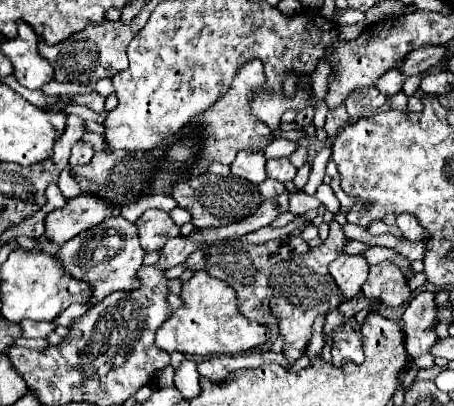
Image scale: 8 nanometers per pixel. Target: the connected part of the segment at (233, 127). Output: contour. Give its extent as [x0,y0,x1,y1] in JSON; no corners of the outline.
[189,59,275,175]

